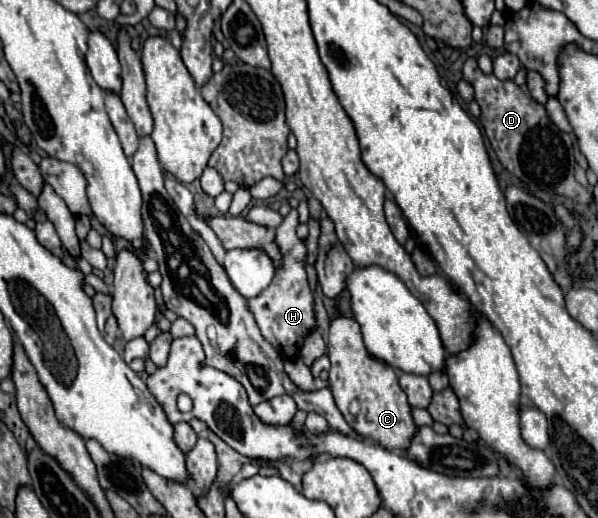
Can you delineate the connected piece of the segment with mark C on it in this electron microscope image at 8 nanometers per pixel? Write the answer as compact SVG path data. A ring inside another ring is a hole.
M336 318L330 324L330 338L328 338L328 358L332 362L330 368L330 390L334 402L342 416L346 418L348 426L362 438L368 438L386 450L408 450L410 442L418 430L412 418L412 406L406 400L406 394L398 386L398 376L386 362L368 354L360 326L354 318ZM352 400L360 400L360 414L352 416L348 412L348 404Z

